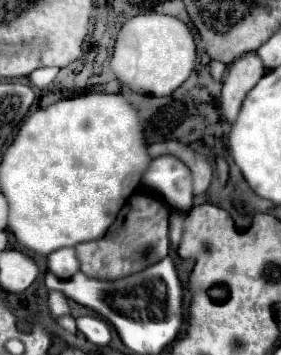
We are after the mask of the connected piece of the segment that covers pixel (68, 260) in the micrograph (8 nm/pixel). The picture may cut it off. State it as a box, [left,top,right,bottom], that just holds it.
[48,247,80,279]

